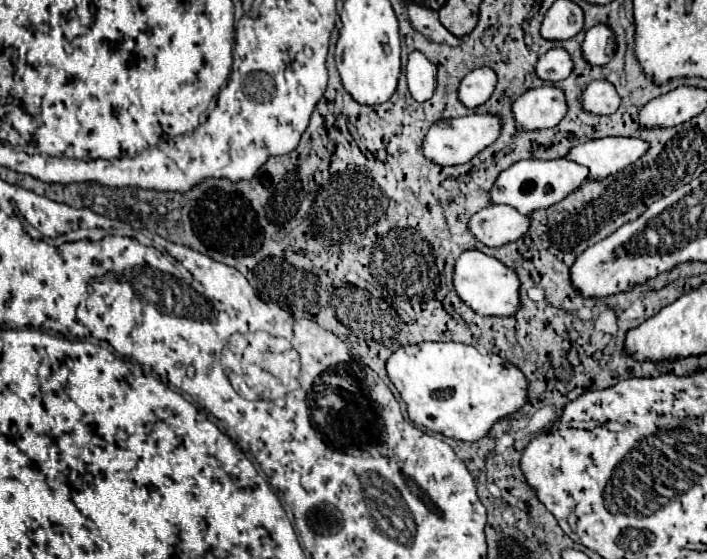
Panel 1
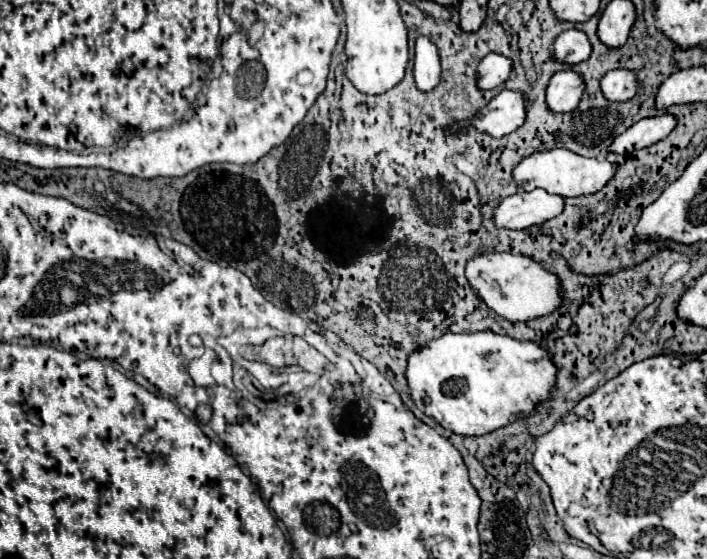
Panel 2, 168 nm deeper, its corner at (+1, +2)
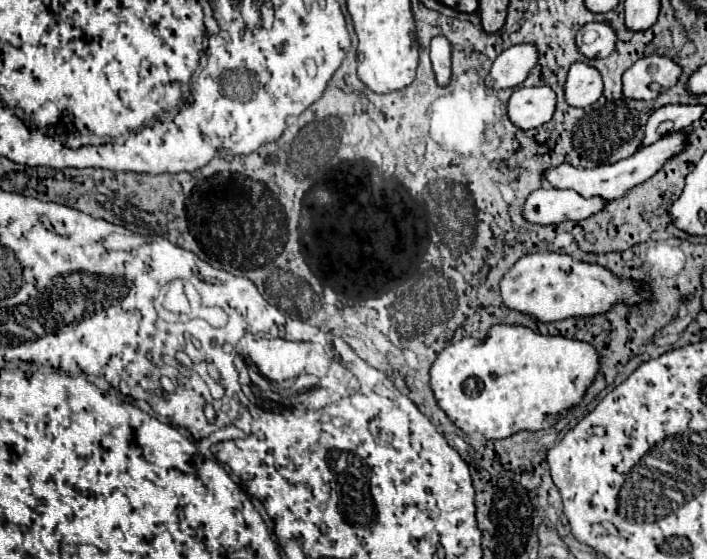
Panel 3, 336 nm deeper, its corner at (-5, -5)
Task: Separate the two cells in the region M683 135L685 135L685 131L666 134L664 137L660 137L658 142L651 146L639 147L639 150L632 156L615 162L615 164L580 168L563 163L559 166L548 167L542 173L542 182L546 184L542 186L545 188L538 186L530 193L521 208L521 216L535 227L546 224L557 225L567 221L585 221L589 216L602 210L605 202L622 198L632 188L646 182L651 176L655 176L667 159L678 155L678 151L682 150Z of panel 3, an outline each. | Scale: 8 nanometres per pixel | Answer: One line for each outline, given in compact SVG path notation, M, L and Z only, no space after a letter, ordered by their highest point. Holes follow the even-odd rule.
M685 131L669 133L660 137L658 142L651 146L641 146L632 156L615 162L615 164L598 165L595 168L580 168L572 164L563 163L559 166L548 167L543 170L542 182L557 190L571 189L578 192L583 198L600 197L605 202L622 198L628 191L646 182L651 176L662 169L667 159L678 155L678 151L683 148L683 135Z
M547 185L542 186L545 188L538 186L530 193L521 208L521 216L535 227L567 221L585 221L605 205L600 197L583 198L571 189L557 190Z

